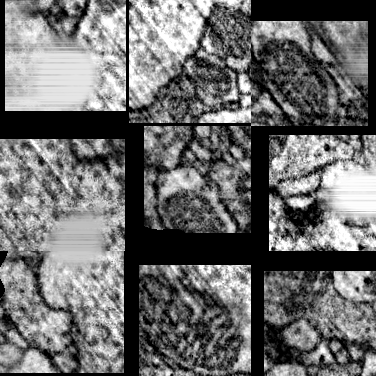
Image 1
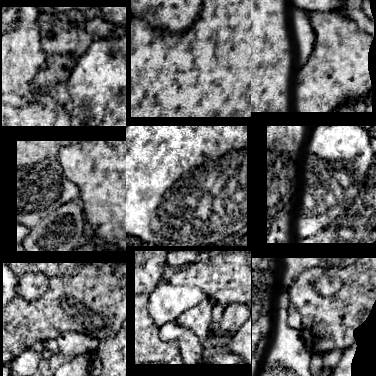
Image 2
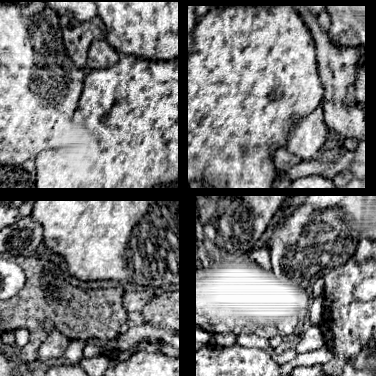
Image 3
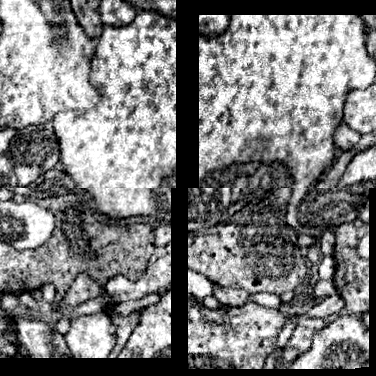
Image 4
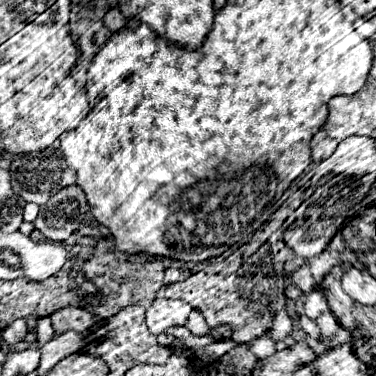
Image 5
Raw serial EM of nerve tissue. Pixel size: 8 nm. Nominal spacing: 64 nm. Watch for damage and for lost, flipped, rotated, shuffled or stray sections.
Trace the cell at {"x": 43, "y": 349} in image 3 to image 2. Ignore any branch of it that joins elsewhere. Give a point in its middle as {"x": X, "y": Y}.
{"x": 74, "y": 343}

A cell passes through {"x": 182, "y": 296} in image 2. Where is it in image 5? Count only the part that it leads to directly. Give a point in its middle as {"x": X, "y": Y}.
{"x": 165, "y": 312}

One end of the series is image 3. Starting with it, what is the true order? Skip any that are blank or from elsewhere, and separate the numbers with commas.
3, 4, 1, 5, 2

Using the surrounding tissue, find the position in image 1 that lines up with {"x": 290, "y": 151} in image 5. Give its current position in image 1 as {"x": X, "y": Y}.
{"x": 97, "y": 360}

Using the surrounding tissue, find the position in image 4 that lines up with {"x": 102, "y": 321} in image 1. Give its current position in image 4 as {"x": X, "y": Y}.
{"x": 316, "y": 93}

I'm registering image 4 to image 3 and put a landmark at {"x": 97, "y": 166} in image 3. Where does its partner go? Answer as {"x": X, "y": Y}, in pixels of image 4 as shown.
{"x": 120, "y": 136}

